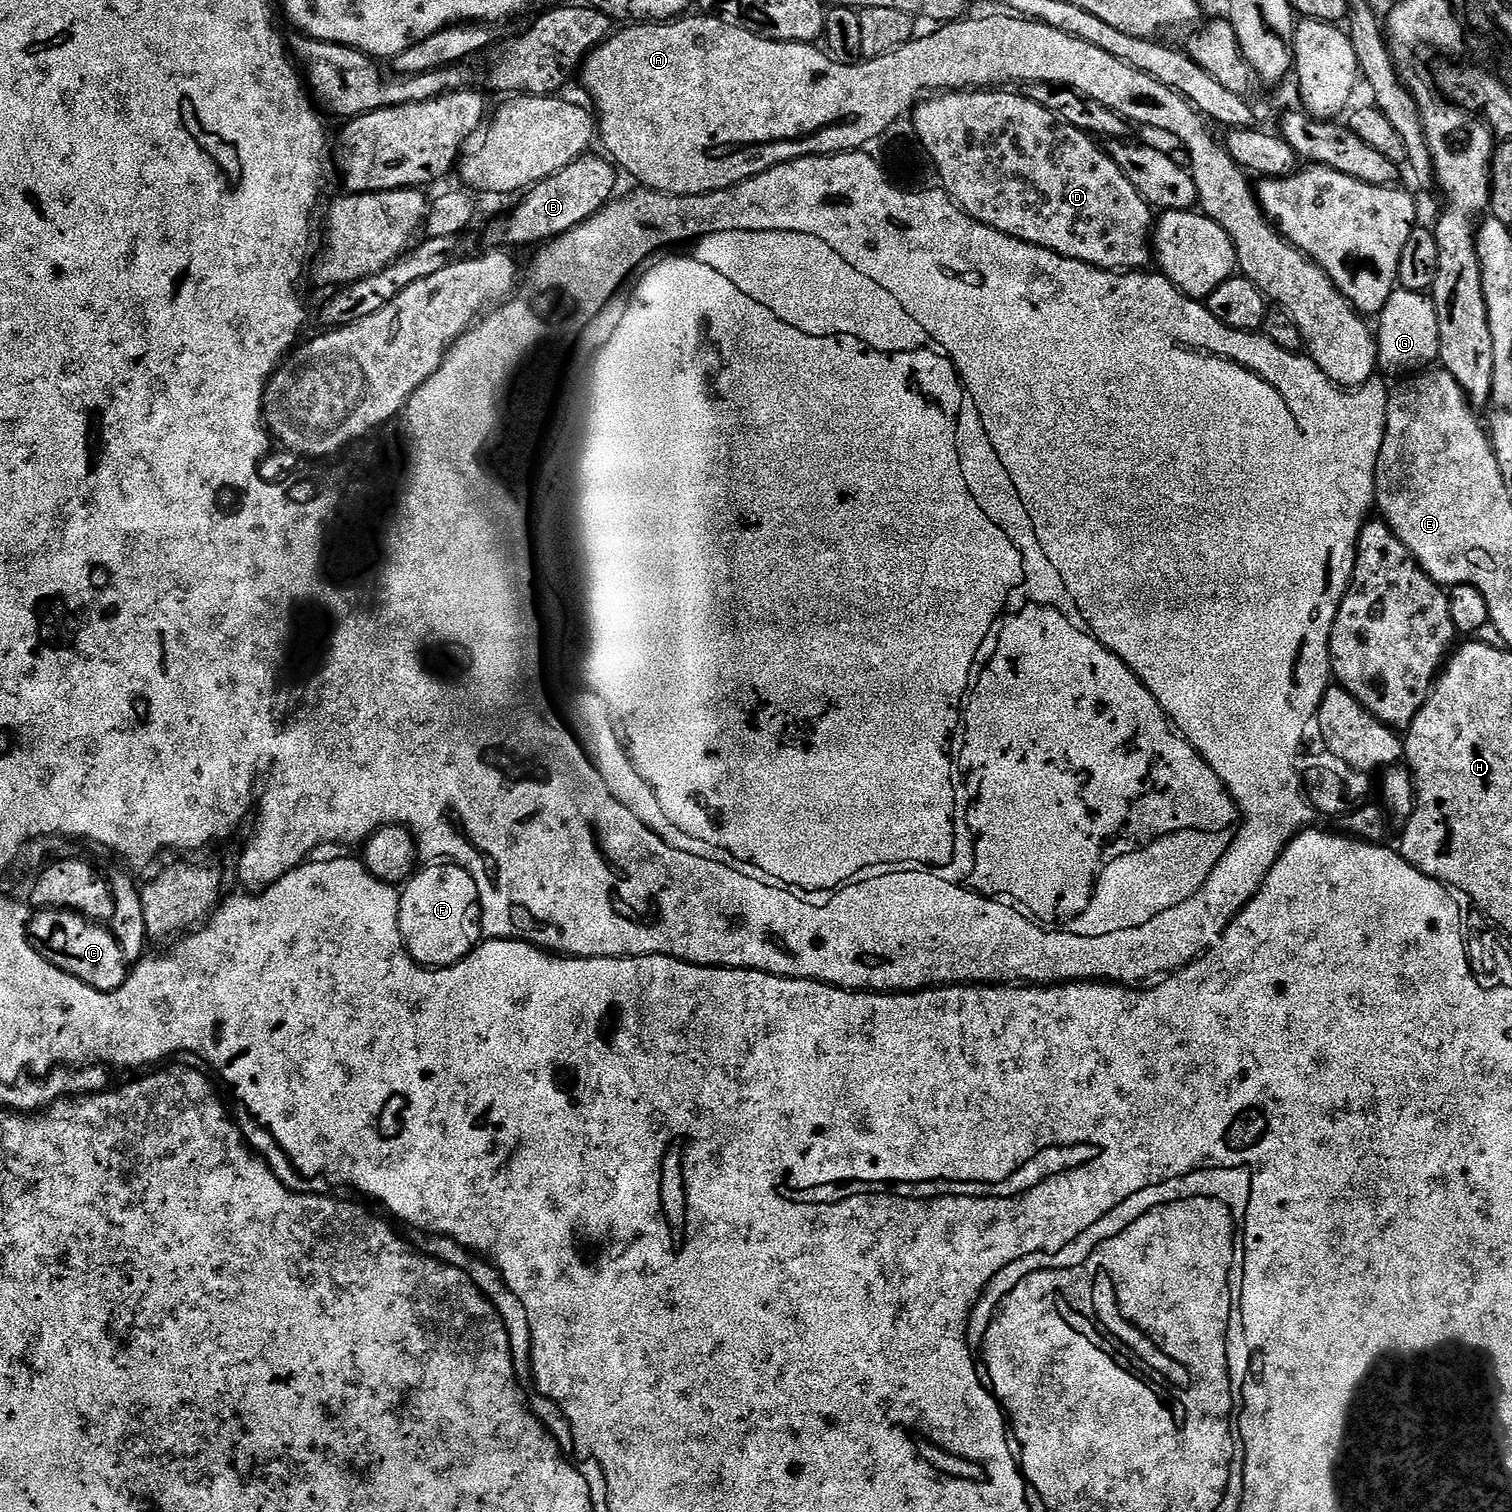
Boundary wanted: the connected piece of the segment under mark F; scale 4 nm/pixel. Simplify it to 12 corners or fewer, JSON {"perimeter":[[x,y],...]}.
{"perimeter":[[453,861],[401,889],[418,964],[448,967],[483,937],[478,886]]}

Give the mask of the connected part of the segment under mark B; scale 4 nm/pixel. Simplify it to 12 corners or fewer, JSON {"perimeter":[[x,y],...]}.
{"perimeter":[[579,156],[533,184],[489,245],[517,250],[586,223],[613,199],[618,168]]}

